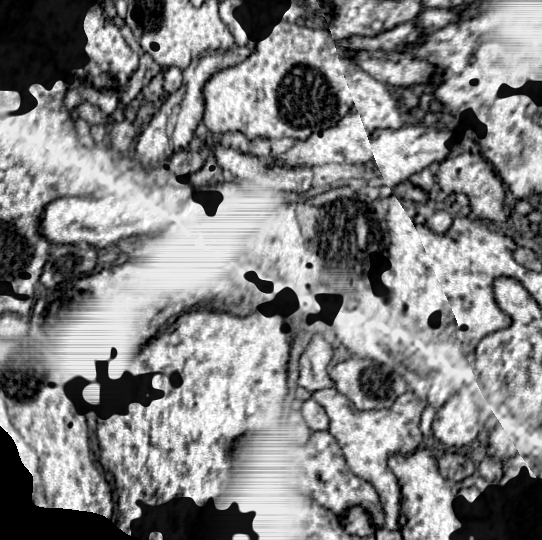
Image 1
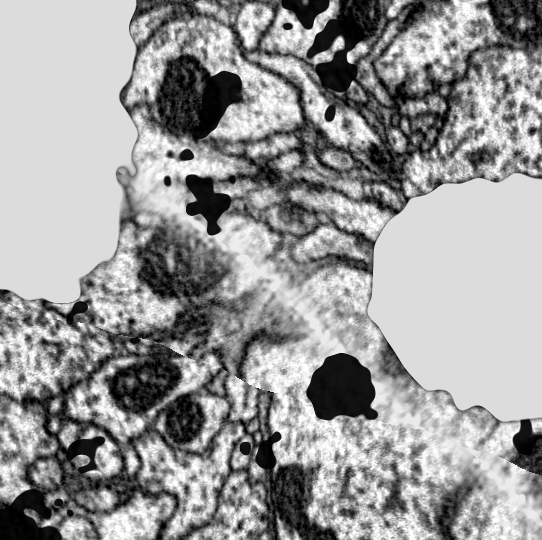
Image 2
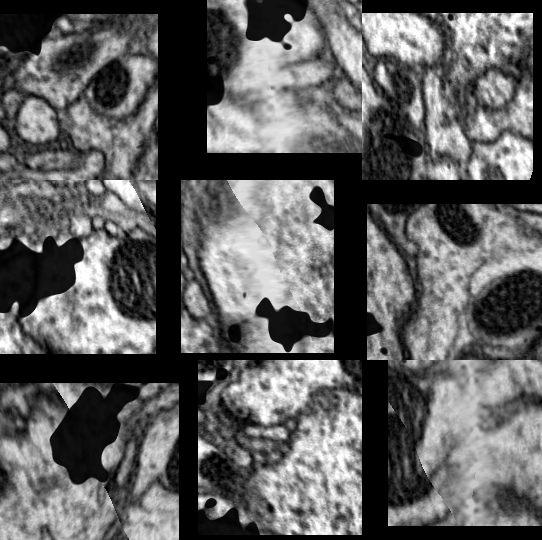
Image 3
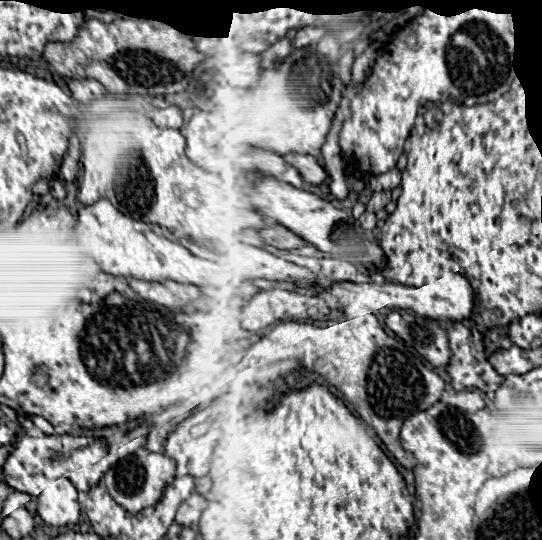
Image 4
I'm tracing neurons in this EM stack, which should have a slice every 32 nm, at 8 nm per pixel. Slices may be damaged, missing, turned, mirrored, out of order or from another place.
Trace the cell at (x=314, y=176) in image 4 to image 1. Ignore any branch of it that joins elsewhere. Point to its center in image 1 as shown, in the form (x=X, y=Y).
(x=151, y=94)

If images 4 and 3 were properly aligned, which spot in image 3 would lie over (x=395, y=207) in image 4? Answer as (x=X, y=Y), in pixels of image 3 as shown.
(x=278, y=457)

